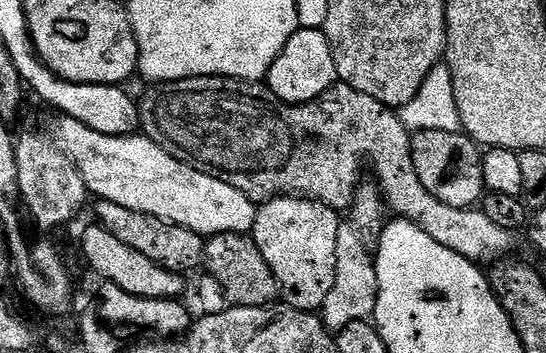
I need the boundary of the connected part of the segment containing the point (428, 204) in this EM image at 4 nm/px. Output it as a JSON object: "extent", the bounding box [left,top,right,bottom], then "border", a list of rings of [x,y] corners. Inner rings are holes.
{"extent":[137,77,515,263],"border":[[[190,77],[180,81],[164,81],[148,89],[151,90],[143,98],[140,96],[137,101],[142,136],[147,137],[153,143],[157,143],[157,147],[169,151],[169,155],[173,155],[179,161],[184,161],[189,167],[193,167],[213,179],[221,179],[221,183],[229,183],[229,187],[237,187],[237,191],[244,193],[250,201],[262,203],[271,201],[275,197],[309,197],[312,201],[319,201],[336,211],[350,210],[355,198],[355,191],[359,188],[361,178],[364,176],[364,174],[362,175],[363,164],[368,161],[375,168],[373,177],[383,194],[383,200],[388,210],[396,218],[412,221],[417,227],[421,227],[421,231],[425,231],[425,235],[429,235],[429,239],[437,239],[437,243],[441,243],[441,247],[449,247],[449,251],[453,251],[470,261],[484,263],[483,261],[495,261],[498,257],[505,256],[515,245],[514,239],[511,238],[514,237],[512,230],[497,227],[497,223],[491,222],[478,208],[458,209],[457,207],[449,207],[445,203],[441,203],[441,199],[437,199],[433,195],[429,195],[429,191],[425,191],[425,187],[421,183],[421,179],[417,179],[417,171],[413,167],[413,155],[411,154],[412,134],[407,132],[407,128],[401,123],[396,110],[387,105],[382,105],[380,101],[373,99],[373,95],[365,95],[365,91],[357,91],[348,85],[336,83],[331,89],[311,102],[305,102],[302,105],[291,105],[276,98],[266,84],[254,81],[238,81],[232,77]]]}

